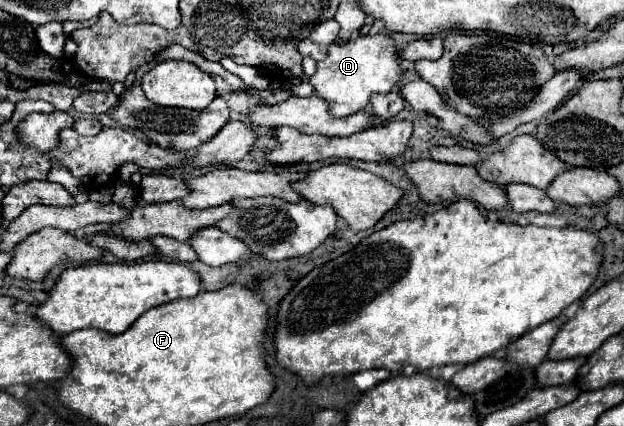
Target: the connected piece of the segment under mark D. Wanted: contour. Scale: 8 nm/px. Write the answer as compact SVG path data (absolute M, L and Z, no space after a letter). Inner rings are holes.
M365 35L347 43L329 45L329 55L325 61L317 63L317 71L309 77L315 95L329 103L329 113L333 117L353 115L369 105L373 93L389 93L397 89L403 71L399 67L397 49L387 35Z

